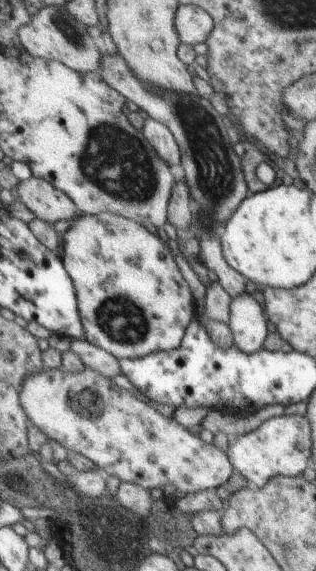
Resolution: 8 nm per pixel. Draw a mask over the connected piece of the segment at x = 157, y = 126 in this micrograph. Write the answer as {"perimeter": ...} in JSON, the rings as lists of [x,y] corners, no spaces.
{"perimeter":[[[151,117],[144,122],[142,134],[146,142],[157,151],[159,156],[169,164],[169,166],[180,165],[181,155],[174,136],[169,129],[158,120]]]}

